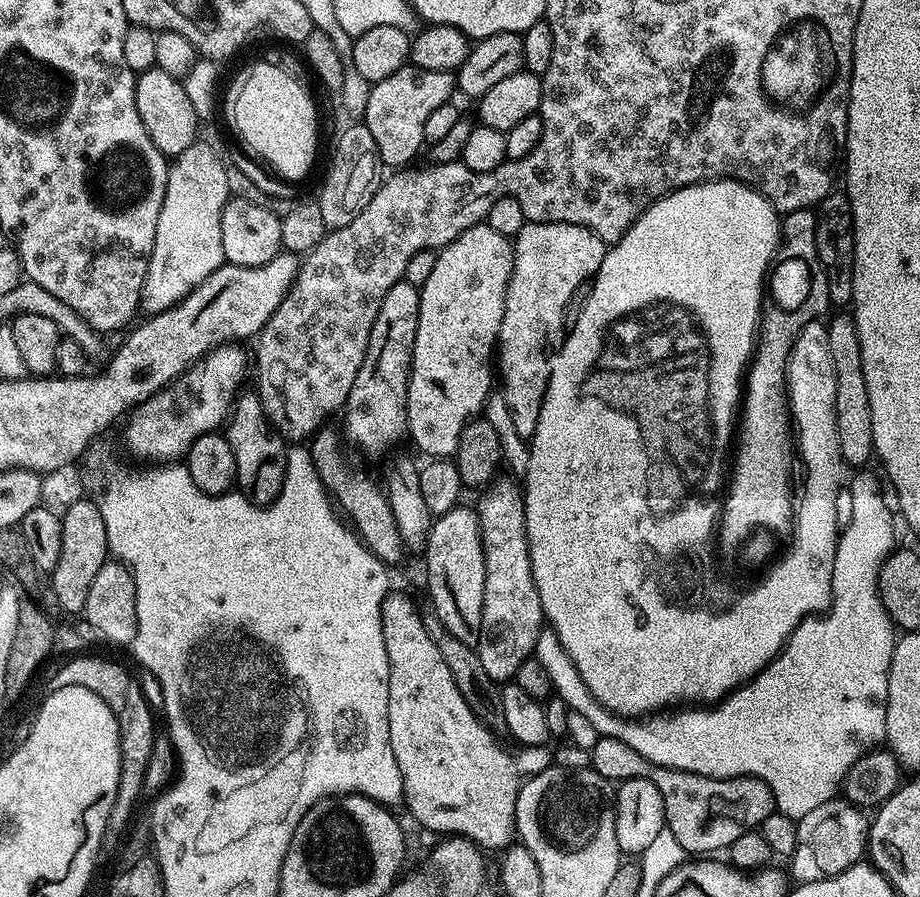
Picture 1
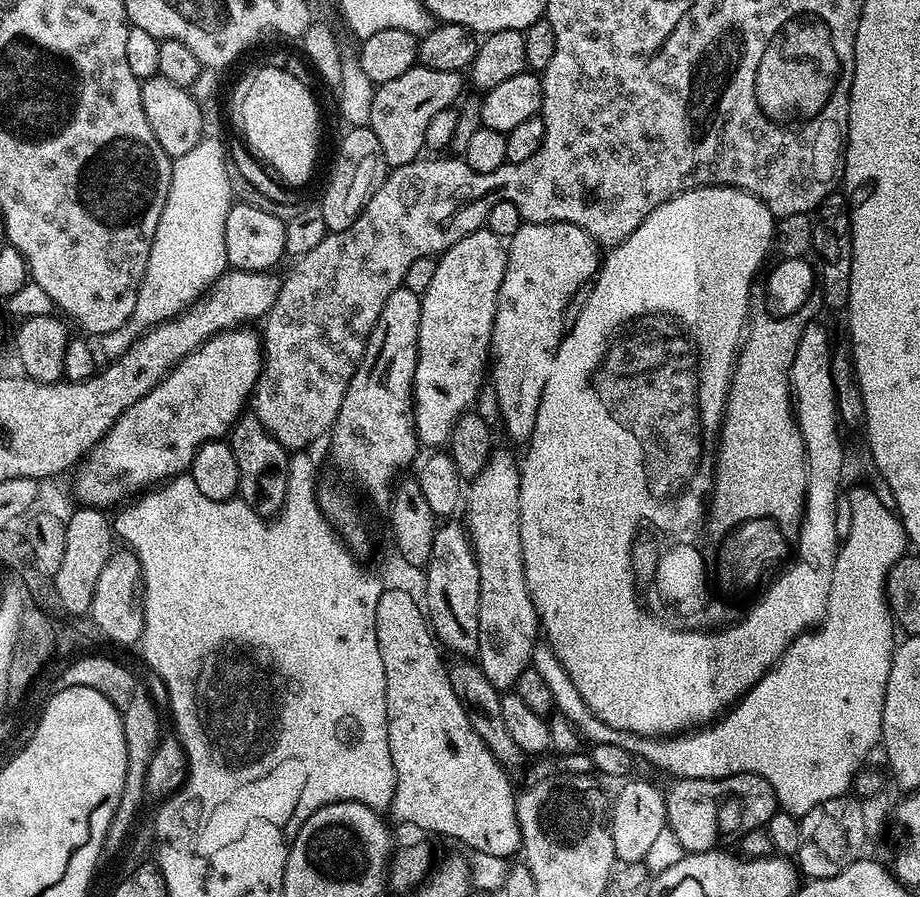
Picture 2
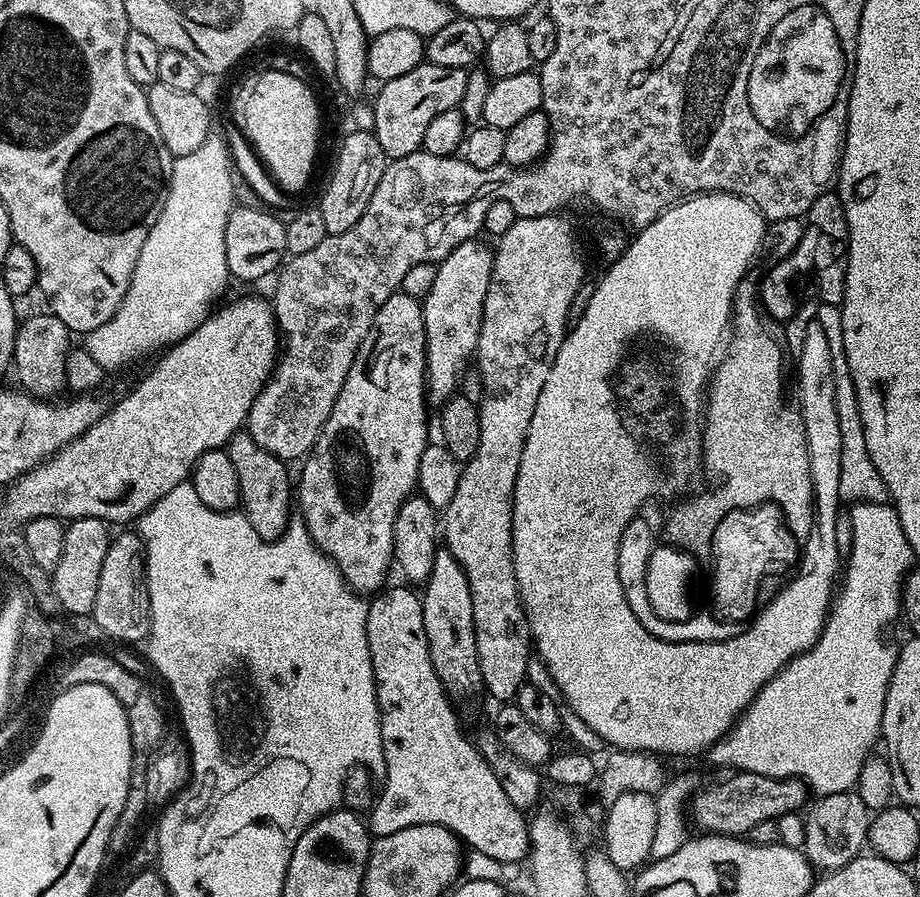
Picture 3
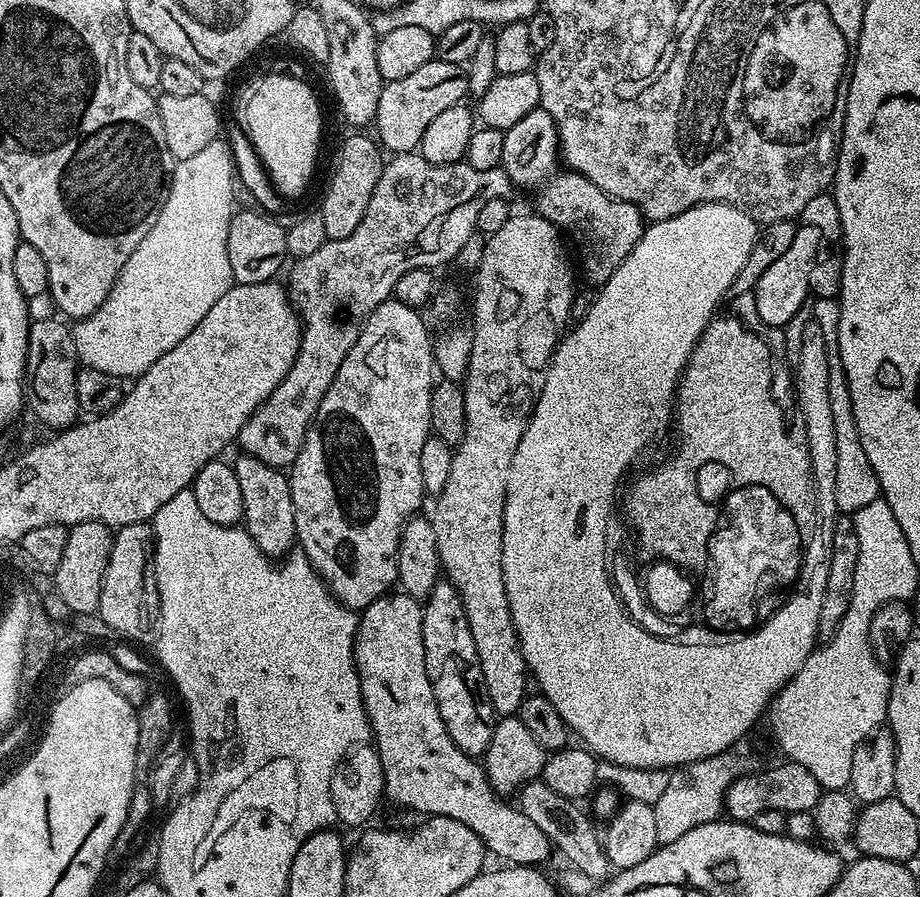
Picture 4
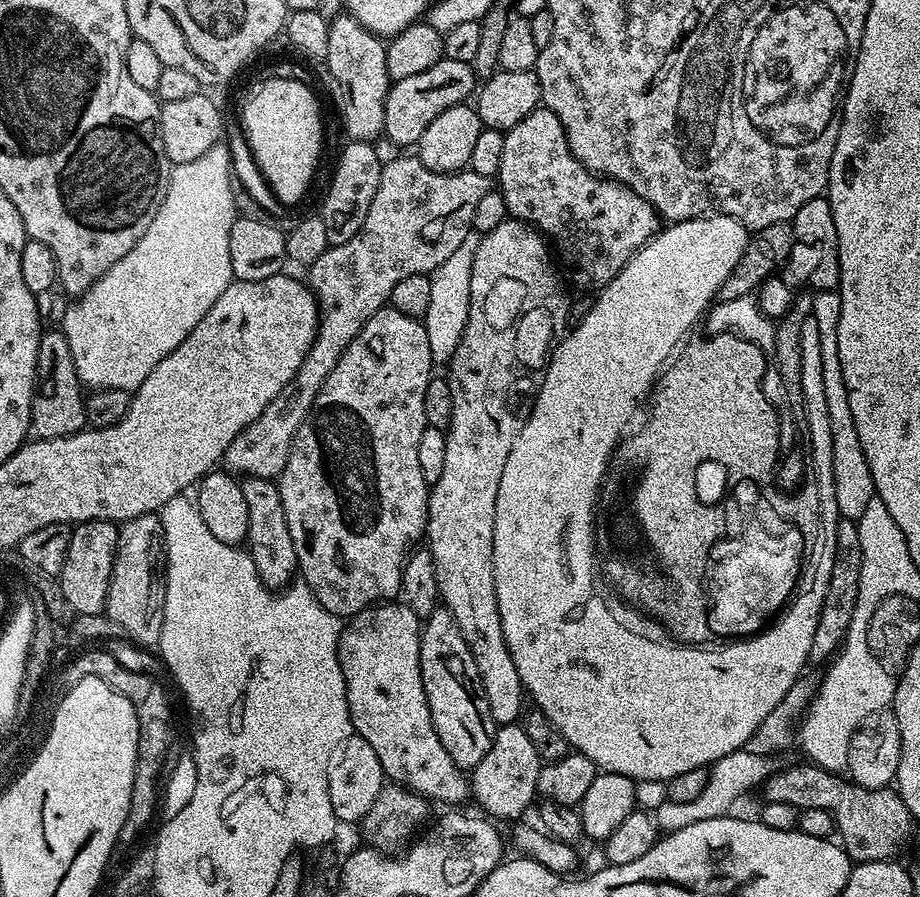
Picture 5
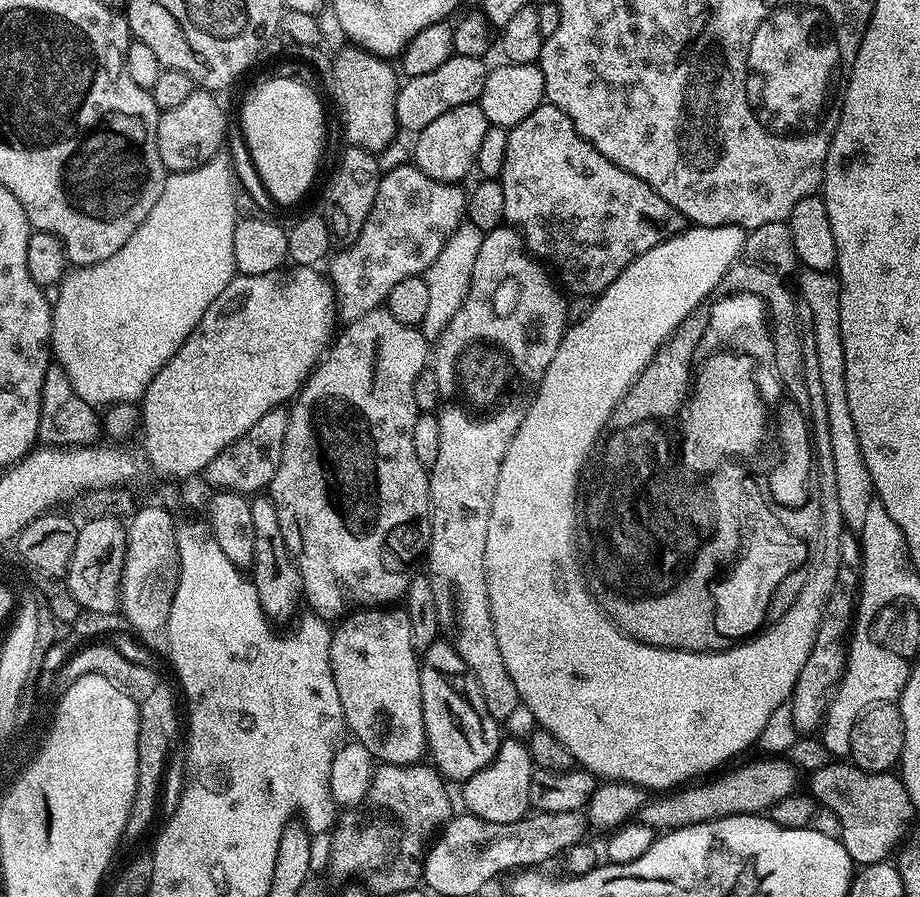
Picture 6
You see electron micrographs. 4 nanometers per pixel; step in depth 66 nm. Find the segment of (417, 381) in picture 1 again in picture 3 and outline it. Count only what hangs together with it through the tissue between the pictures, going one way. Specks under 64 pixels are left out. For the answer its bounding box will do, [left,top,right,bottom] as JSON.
[422,238,494,406]

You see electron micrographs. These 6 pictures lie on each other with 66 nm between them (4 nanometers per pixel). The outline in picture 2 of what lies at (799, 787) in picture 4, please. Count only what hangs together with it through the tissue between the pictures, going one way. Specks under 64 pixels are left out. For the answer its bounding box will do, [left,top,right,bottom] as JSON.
[665,772,779,851]

